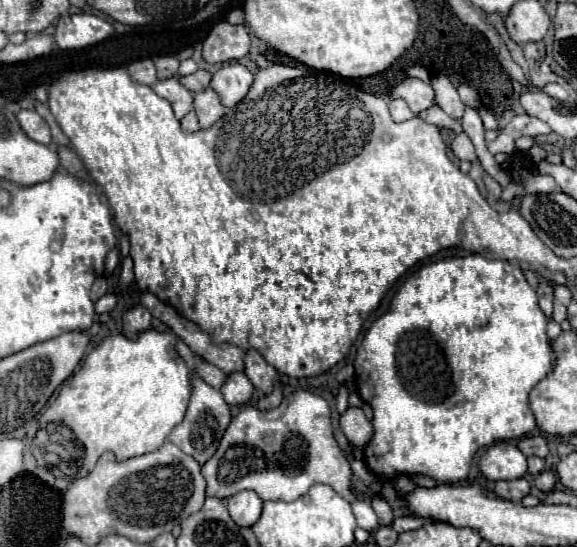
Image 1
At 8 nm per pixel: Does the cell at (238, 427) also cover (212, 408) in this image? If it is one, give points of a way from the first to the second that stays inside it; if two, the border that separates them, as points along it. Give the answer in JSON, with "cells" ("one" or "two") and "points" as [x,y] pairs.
{"cells":"two","points":[[202,465],[207,460],[210,460],[217,451],[221,438],[229,422],[231,422],[234,412]]}

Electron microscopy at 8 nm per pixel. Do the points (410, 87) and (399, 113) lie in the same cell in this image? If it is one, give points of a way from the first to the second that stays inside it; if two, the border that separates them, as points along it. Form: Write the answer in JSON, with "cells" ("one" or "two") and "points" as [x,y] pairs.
{"cells":"two","points":[[389,98],[402,98],[403,100],[405,100],[405,102],[407,102],[409,108],[413,111],[413,114],[416,115]]}

